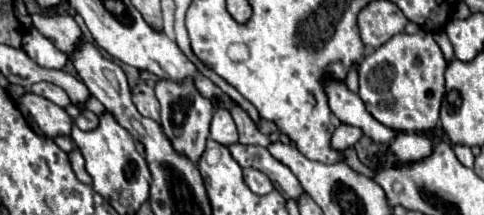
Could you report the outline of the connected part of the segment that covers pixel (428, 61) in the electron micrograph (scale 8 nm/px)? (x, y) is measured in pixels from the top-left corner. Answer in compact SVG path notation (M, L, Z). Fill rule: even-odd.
M402 32L360 62L358 96L362 98L366 110L384 126L396 132L428 132L438 122L440 102L444 96L444 70L446 62L432 32Z

